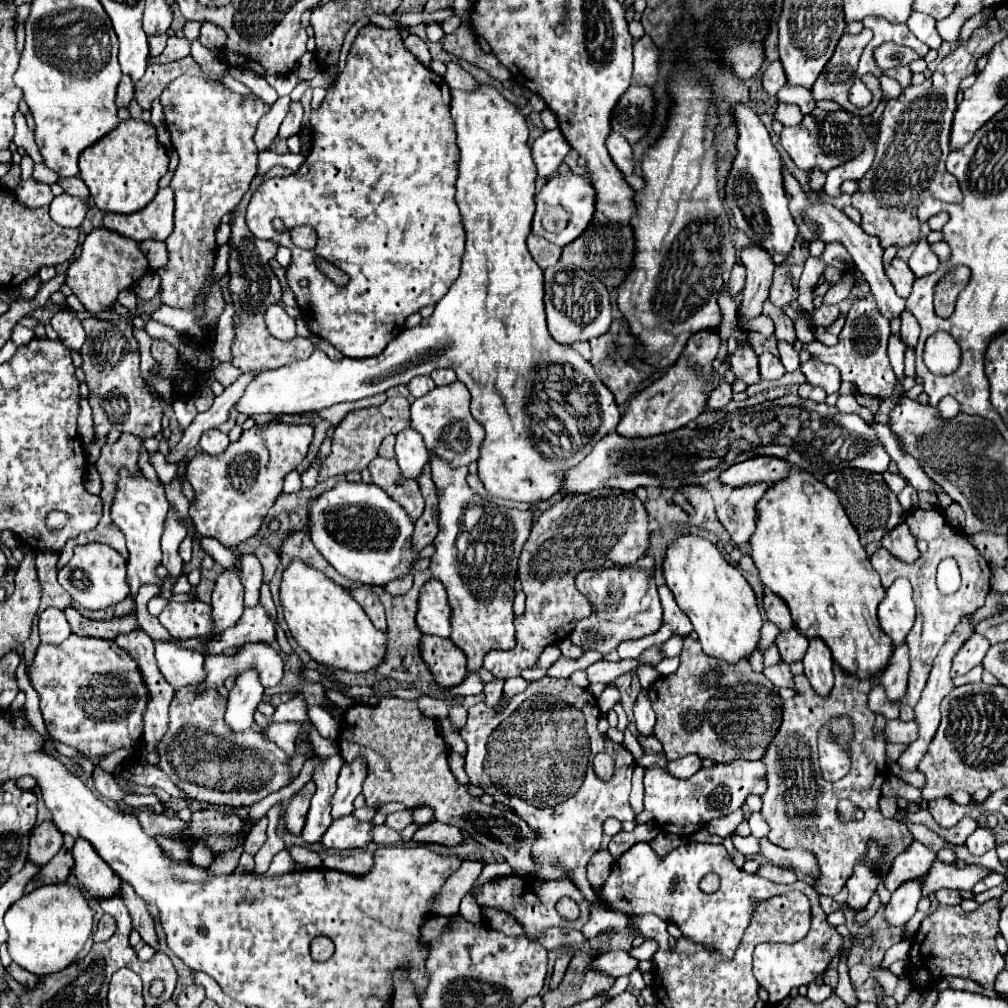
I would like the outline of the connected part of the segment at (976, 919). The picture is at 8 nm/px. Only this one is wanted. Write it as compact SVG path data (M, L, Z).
M998 900L984 902L974 912L964 912L960 906L942 906L934 914L934 926L930 916L922 920L908 954L908 976L916 990L930 990L936 980L944 976L968 978L982 984L986 990L994 990L994 980L1004 968L1004 958L996 950L998 936Z

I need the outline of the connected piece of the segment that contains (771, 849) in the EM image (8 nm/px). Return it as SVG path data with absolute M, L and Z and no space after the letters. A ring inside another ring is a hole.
M768 838L760 840L760 848L762 848L762 856L768 858L776 866L796 870L796 872L800 872L804 876L810 876L814 880L820 876L818 862L816 862L814 854L810 854L806 848L784 850L784 848L778 848L772 842L768 842Z

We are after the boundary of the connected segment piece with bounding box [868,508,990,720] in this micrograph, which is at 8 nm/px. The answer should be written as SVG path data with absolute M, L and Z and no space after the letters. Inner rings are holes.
M916 508L916 510L908 512L906 524L910 526L910 530L916 538L922 538L922 540L928 542L928 550L916 562L906 564L906 562L894 558L886 548L878 548L870 558L874 570L880 574L880 580L882 580L884 588L888 588L888 584L892 584L900 576L908 578L912 582L914 602L916 602L916 624L912 626L910 634L906 638L906 644L910 648L910 676L908 676L906 696L902 698L902 702L890 702L880 684L876 684L872 688L872 692L868 694L868 708L872 712L884 716L886 720L898 718L900 706L904 706L904 704L916 706L918 704L918 698L920 698L920 694L922 694L922 690L928 682L932 662L934 662L938 650L942 648L942 644L946 642L946 638L950 636L950 632L958 624L958 620L964 614L972 614L972 612L980 610L984 606L984 600L986 600L988 592L990 592L990 566L988 566L988 562L964 538L964 534L960 530L952 528L946 522L946 518L938 510L920 510L920 508ZM944 558L954 558L958 562L958 568L960 568L960 574L962 574L962 586L950 596L940 594L940 590L936 588L936 568L938 568L940 560L944 560Z

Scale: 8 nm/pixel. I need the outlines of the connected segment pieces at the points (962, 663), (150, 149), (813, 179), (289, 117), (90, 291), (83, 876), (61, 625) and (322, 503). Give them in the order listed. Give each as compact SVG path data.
M980 634L970 636L970 640L960 648L960 652L958 652L956 658L954 658L952 676L954 676L954 678L956 678L956 676L962 676L962 674L970 672L974 666L982 664L988 648L990 648L988 638L982 638Z
M122 120L116 130L80 154L80 178L90 188L92 202L114 214L142 210L158 192L158 180L168 172L168 156L156 138L156 128L144 120Z
M810 170L808 172L808 186L812 192L822 192L826 184L826 170Z
M290 102L290 110L288 110L284 122L280 124L278 136L288 138L288 136L292 136L292 134L298 134L300 126L302 126L302 114L304 114L302 104L300 104L300 102Z
M100 228L86 236L80 258L76 258L66 270L66 284L70 286L72 294L82 302L82 306L88 312L96 314L112 306L118 292L122 292L124 288L132 288L146 272L150 272L150 266L138 242L112 230Z
M76 838L74 844L74 876L82 884L82 888L92 898L112 898L120 890L120 878L114 870L96 854L96 850L84 838Z
M46 608L40 614L38 630L40 630L40 642L46 642L46 644L60 644L70 634L66 616L58 608Z
M340 482L310 504L310 536L320 554L348 580L386 586L414 570L420 552L412 546L414 524L406 510L398 506L376 484Z

